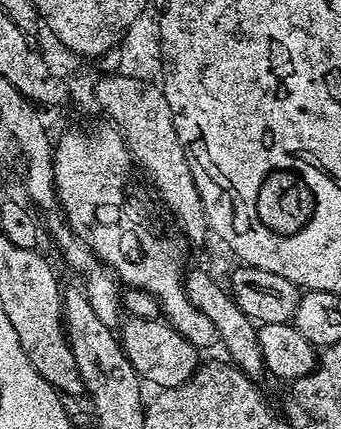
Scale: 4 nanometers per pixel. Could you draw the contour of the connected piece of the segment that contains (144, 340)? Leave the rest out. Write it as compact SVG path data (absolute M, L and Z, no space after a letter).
M130 318L126 323L121 323L120 341L122 351L128 356L134 371L138 373L139 379L148 381L154 388L165 388L168 386L179 386L187 382L194 371L200 365L199 347L193 346L180 332L176 332L170 327L169 322L157 320L153 322L150 318Z

